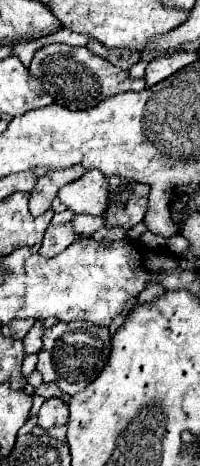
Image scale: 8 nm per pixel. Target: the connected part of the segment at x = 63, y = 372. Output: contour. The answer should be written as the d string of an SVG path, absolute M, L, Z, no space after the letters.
M58 322L44 332L44 346L38 352L36 370L44 376L44 382L56 382L62 392L74 396L82 392L90 382L102 372L110 354L110 334L108 328L98 324L80 322Z

